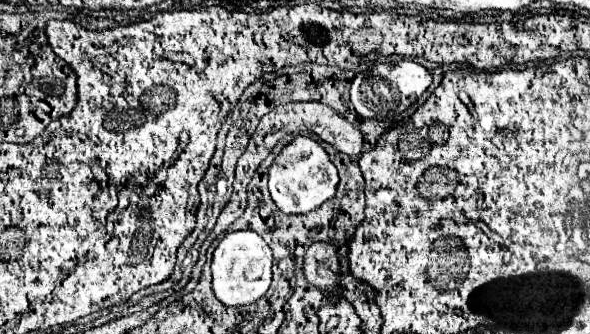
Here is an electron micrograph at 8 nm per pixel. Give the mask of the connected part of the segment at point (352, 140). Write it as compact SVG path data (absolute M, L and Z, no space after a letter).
M291 102L291 104L283 104L283 106L277 106L275 110L271 110L269 114L265 114L257 128L255 128L255 134L251 136L249 140L249 146L247 150L241 154L241 158L237 160L237 168L235 168L235 186L233 186L233 194L229 198L229 202L225 204L225 208L221 210L219 218L217 218L217 224L215 224L215 230L213 230L213 236L209 238L209 242L219 236L221 232L227 230L227 226L231 222L235 222L243 210L245 210L245 204L247 204L247 190L245 186L249 184L251 176L255 174L257 166L269 156L269 152L275 148L275 144L289 132L297 132L297 134L305 134L305 132L313 132L317 134L321 140L333 144L337 150L353 156L353 154L359 154L361 152L361 146L363 146L363 136L361 132L351 124L347 122L341 114L337 114L333 108L321 104L321 102Z

